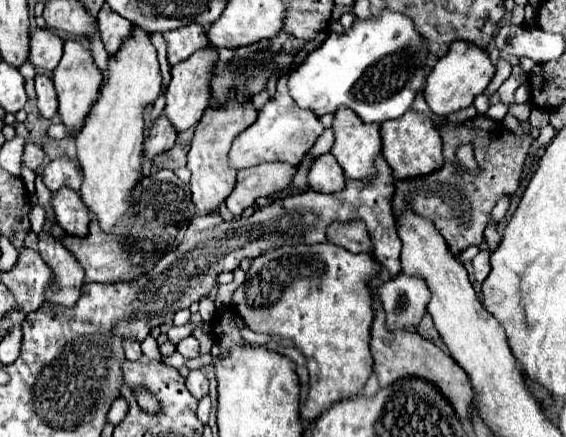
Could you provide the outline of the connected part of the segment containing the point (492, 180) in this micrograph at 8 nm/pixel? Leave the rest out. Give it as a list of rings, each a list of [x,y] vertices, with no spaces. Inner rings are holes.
[[[478,115],[476,119],[466,123],[446,125],[440,129],[440,137],[444,141],[444,167],[426,177],[396,181],[392,203],[394,209],[414,209],[422,217],[432,219],[436,229],[446,239],[450,251],[458,255],[466,247],[480,245],[484,241],[484,227],[488,225],[490,211],[502,195],[512,195],[518,189],[524,159],[534,139],[522,135],[524,143],[522,147],[516,147],[516,137],[512,137],[500,121],[492,121],[484,115]],[[464,143],[474,143],[476,161],[480,165],[480,171],[476,175],[470,175],[466,171],[456,173],[456,149]]]

